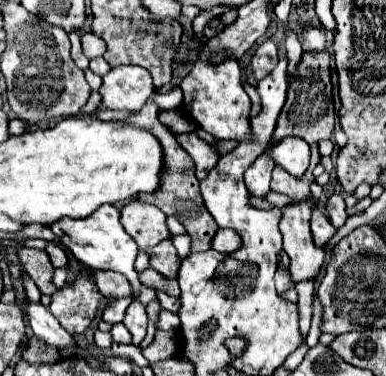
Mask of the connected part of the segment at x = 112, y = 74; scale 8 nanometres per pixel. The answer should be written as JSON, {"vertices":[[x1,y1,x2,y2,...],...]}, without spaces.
{"vertices":[[139,66,111,68,103,76,103,84,99,88,101,104,97,106,97,110,141,110,153,92,155,92,155,88,153,88,153,82,151,82,151,76,147,70,143,70]]}

